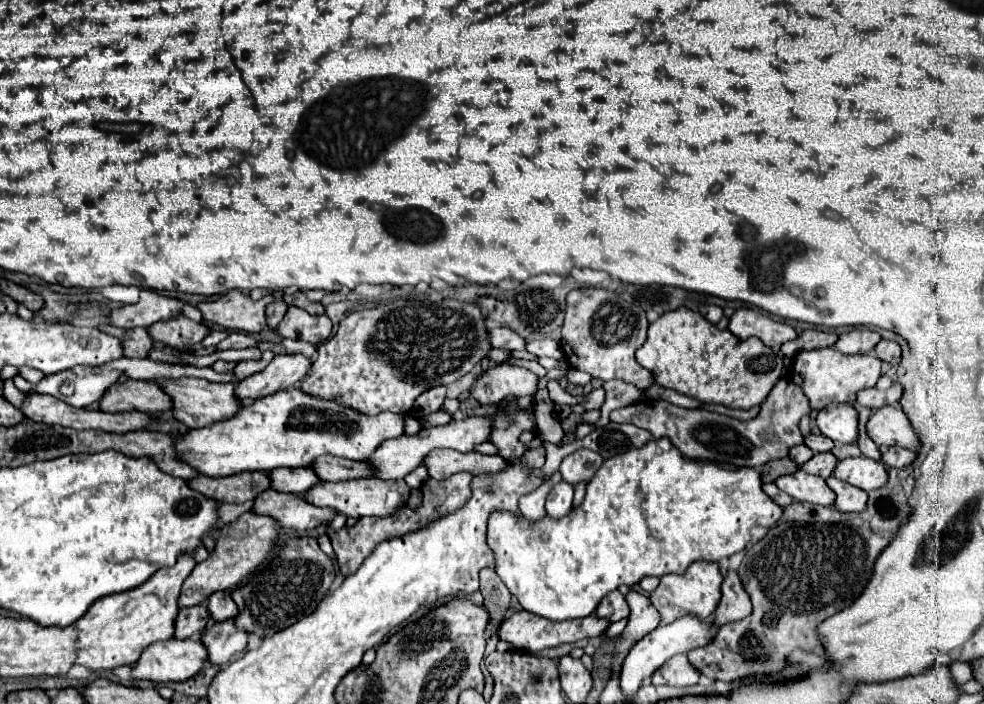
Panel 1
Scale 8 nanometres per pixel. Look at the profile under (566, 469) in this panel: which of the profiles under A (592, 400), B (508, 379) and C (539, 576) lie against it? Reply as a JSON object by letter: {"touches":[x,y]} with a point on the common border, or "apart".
{"A":"apart","B":"apart","C":{"touches":[596,471]}}

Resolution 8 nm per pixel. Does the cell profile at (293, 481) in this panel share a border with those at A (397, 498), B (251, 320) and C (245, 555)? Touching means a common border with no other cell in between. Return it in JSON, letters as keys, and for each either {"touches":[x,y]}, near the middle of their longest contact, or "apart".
{"A":{"touches":[312,488]},"B":"apart","C":"apart"}

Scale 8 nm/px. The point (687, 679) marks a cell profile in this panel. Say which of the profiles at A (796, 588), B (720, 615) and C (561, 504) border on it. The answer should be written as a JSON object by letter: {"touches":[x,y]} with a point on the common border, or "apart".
{"A":{"touches":[692,665]},"B":"apart","C":"apart"}

